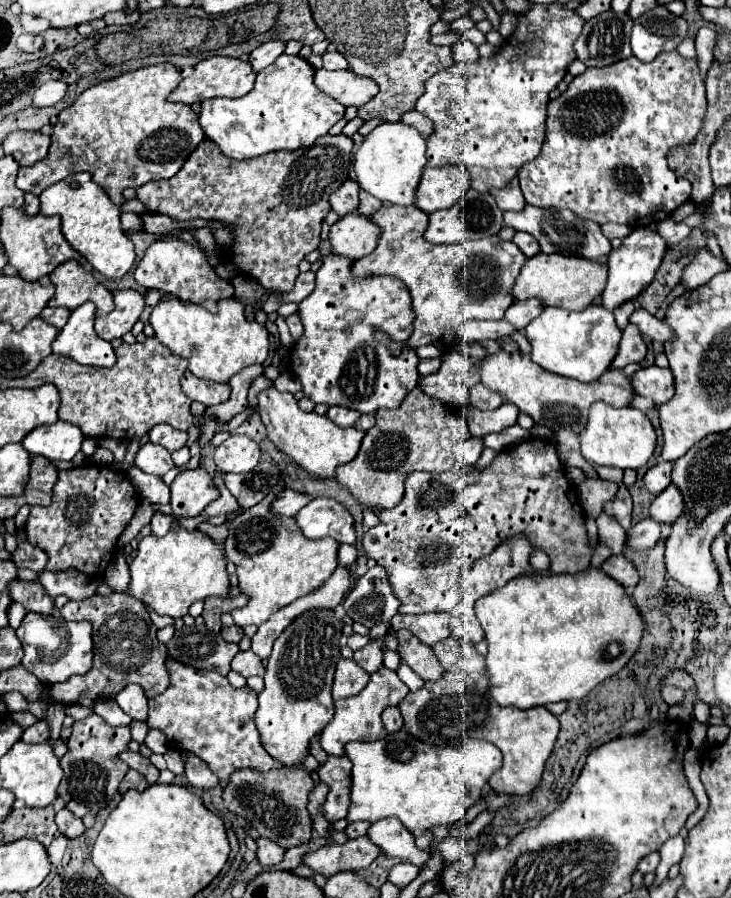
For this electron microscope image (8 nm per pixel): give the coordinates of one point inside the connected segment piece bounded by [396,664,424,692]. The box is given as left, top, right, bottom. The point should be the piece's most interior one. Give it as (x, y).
(411, 680)

